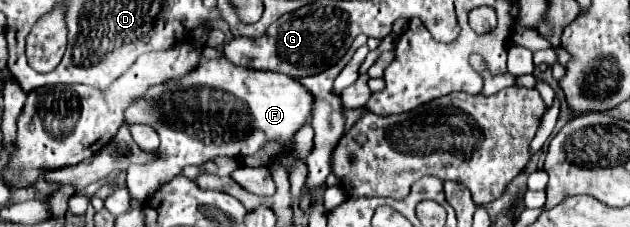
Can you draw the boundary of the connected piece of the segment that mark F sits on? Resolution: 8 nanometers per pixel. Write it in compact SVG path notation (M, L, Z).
M224 57L212 61L202 59L190 73L186 73L186 77L178 77L178 81L166 81L166 85L150 87L142 97L136 97L132 105L126 109L126 125L134 123L156 125L152 129L156 129L160 137L160 147L156 149L156 161L128 167L126 171L128 191L132 197L144 203L146 197L158 191L158 185L174 179L184 167L200 165L216 155L242 159L246 155L256 153L260 147L264 147L266 141L282 143L284 151L288 153L290 137L310 121L310 111L312 111L312 95L292 77L274 71L238 69L238 65L230 65L230 61L226 61Z

